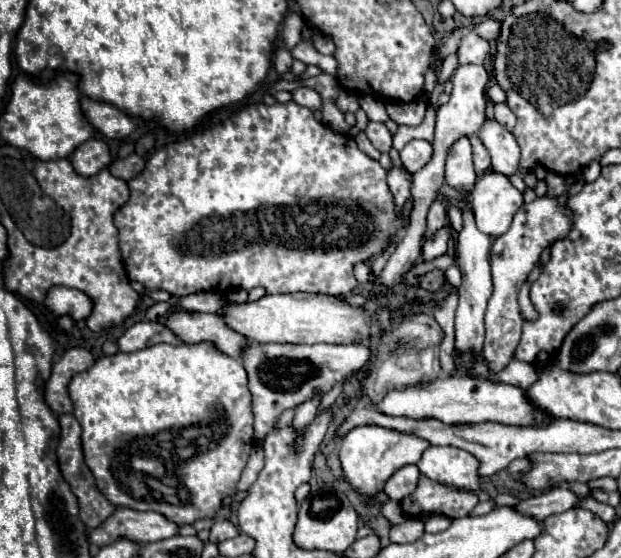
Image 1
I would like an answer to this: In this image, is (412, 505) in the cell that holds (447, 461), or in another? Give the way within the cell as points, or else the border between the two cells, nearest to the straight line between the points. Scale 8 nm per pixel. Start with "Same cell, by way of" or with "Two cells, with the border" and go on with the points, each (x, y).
Two cells, with the border (421, 474), (426, 475), (426, 477), (429, 477), (434, 481), (438, 481), (438, 483), (443, 483), (444, 485), (450, 486)

